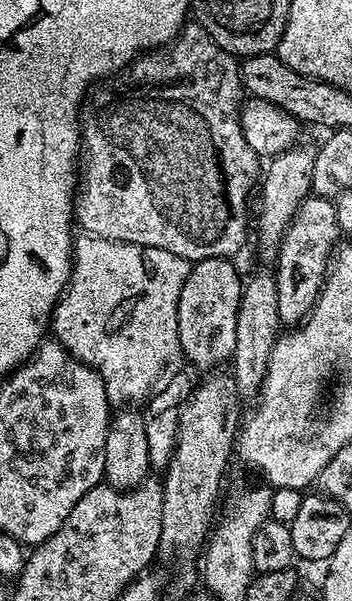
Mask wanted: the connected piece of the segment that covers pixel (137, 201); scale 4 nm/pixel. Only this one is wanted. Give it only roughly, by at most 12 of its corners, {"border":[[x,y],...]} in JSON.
{"border":[[194,22],[82,105],[86,235],[231,258],[261,157]]}

